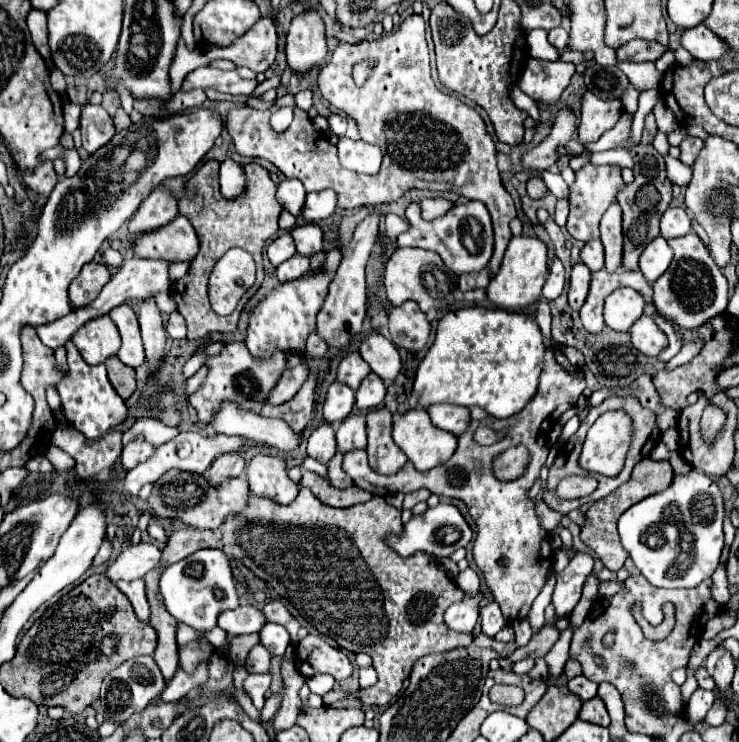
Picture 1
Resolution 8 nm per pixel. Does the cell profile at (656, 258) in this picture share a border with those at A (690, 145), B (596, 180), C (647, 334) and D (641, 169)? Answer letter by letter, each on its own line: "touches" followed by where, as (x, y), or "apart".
A: apart
B: apart
C: apart
D: touches (644, 248)

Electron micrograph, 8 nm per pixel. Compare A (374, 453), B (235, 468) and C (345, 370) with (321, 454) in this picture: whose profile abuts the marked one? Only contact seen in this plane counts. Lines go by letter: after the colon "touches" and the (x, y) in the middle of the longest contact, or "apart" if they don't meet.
A: apart
B: apart
C: apart

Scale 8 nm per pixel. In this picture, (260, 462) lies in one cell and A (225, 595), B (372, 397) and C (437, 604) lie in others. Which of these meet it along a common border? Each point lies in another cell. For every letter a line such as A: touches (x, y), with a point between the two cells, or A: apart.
A: apart
B: apart
C: touches (274, 499)

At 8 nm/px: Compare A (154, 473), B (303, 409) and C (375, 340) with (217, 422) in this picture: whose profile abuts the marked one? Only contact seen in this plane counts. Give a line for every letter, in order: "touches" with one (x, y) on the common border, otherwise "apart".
A: touches (234, 435)
B: touches (280, 419)
C: apart

